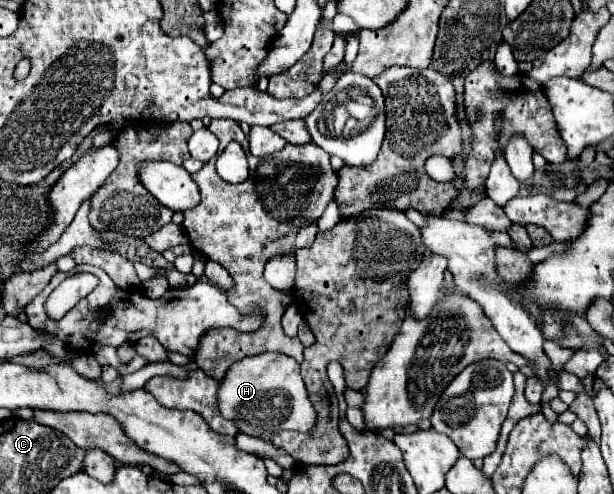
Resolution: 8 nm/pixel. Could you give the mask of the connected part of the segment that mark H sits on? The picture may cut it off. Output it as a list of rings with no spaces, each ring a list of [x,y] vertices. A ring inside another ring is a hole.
[[[261,353],[255,357],[245,357],[237,361],[225,375],[219,387],[219,409],[225,419],[235,421],[239,433],[259,437],[269,441],[275,431],[299,431],[311,433],[317,423],[317,413],[307,397],[303,379],[299,375],[299,363],[293,357],[277,353]]]

